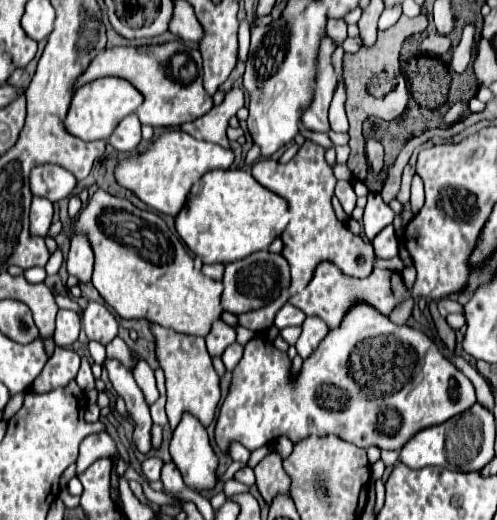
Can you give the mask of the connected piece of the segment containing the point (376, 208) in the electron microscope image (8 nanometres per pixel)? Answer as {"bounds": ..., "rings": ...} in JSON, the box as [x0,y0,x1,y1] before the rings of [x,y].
{"bounds":[362,194,394,240],"rings":[[[368,194],[368,204],[364,208],[364,218],[362,218],[362,228],[364,228],[364,236],[368,240],[372,240],[382,228],[386,228],[388,224],[392,224],[394,220],[394,212],[390,210],[390,206],[386,202],[382,202],[380,194]]]}

